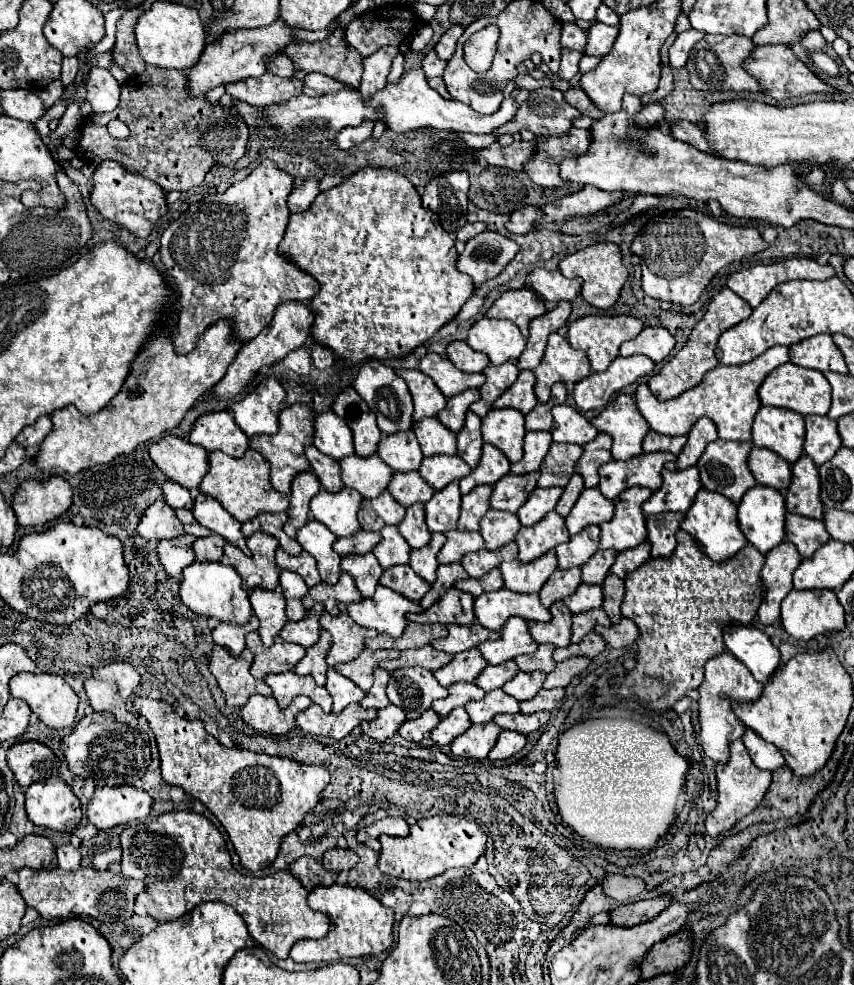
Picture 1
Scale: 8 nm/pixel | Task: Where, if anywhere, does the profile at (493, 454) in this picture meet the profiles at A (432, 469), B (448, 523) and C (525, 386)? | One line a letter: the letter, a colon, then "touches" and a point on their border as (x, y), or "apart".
A: touches (466, 475)
B: touches (459, 487)
C: apart

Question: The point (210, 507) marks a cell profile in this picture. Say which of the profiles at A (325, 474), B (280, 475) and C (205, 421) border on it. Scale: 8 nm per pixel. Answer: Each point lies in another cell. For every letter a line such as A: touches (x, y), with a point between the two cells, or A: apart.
A: apart
B: apart
C: apart

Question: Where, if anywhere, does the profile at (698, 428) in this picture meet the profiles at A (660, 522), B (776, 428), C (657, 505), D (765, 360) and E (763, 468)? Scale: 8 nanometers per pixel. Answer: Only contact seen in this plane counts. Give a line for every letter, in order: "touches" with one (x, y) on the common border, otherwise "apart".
A: apart
B: apart
C: touches (686, 467)
D: touches (710, 419)
E: apart

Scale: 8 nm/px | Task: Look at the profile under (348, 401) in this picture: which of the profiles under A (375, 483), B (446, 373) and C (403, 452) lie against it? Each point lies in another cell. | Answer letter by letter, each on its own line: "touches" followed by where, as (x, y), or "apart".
A: touches (366, 456)
B: apart
C: touches (378, 444)

